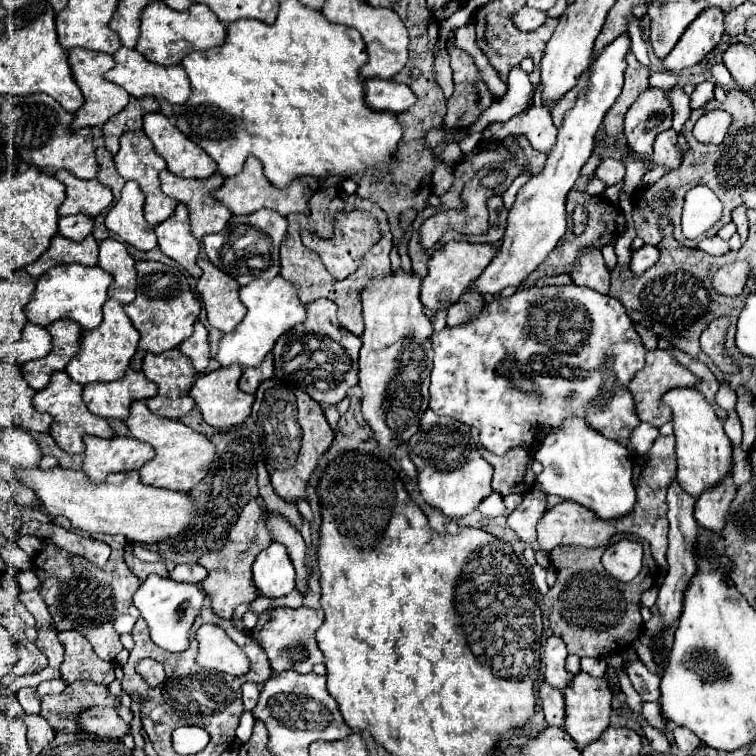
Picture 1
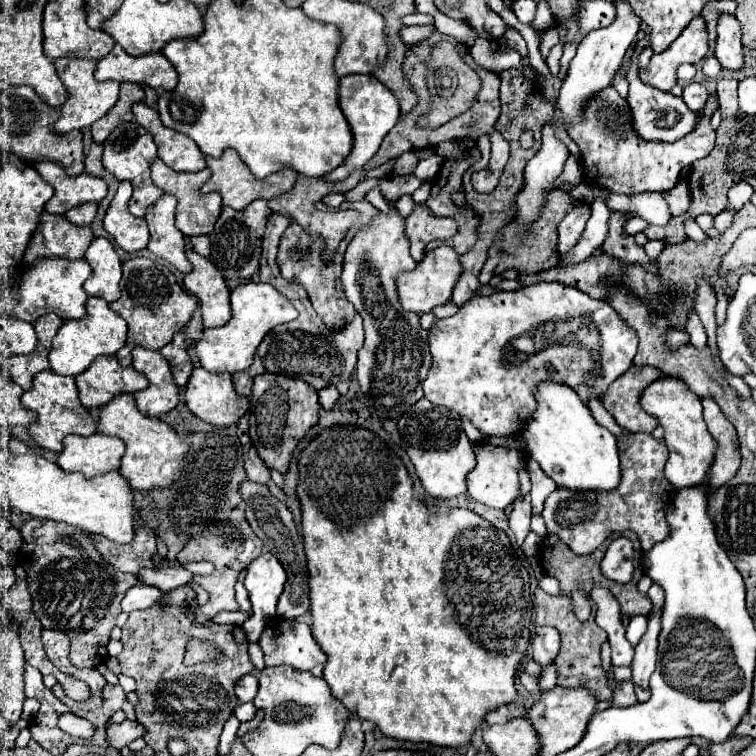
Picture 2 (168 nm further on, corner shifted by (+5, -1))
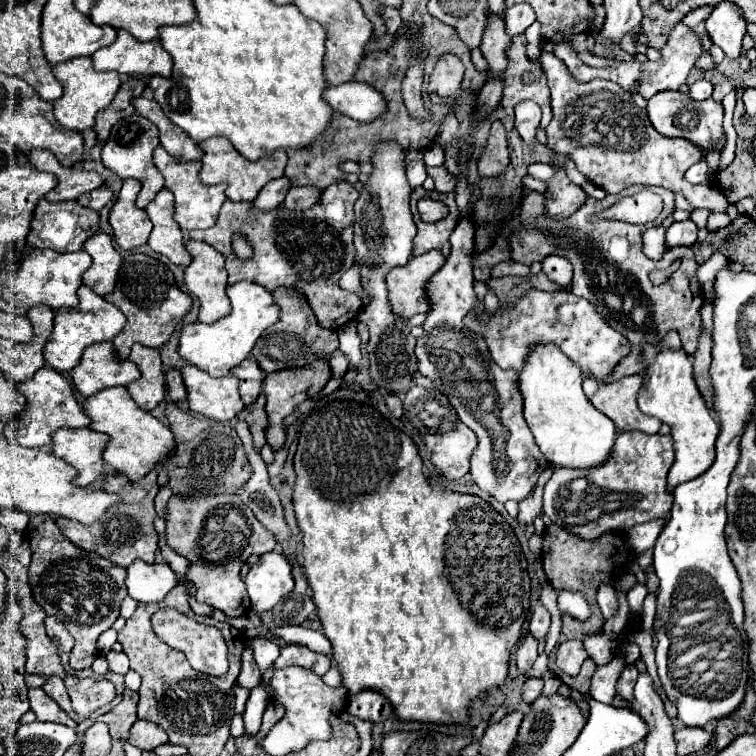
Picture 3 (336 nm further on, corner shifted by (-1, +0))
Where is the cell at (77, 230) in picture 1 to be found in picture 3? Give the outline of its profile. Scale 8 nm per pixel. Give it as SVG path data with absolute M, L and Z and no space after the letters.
M102 185L100 189L96 189L96 191L92 191L92 193L86 193L84 197L78 197L78 203L80 203L82 207L100 211L110 199L112 199L112 191L110 191L106 185Z

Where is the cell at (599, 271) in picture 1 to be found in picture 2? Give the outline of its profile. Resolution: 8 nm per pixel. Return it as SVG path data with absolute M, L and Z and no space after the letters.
M578 204L572 206L572 210L564 216L564 220L558 224L558 252L566 254L582 236L584 226L590 218L590 206L588 204Z

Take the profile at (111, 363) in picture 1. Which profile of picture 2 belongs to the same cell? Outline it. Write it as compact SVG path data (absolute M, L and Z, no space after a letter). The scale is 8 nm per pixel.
M92 296L86 300L86 318L66 320L64 326L54 336L52 350L48 354L50 370L62 376L78 376L98 356L116 354L124 342L126 342L126 320L120 314L114 314L114 310L110 310L104 298Z

